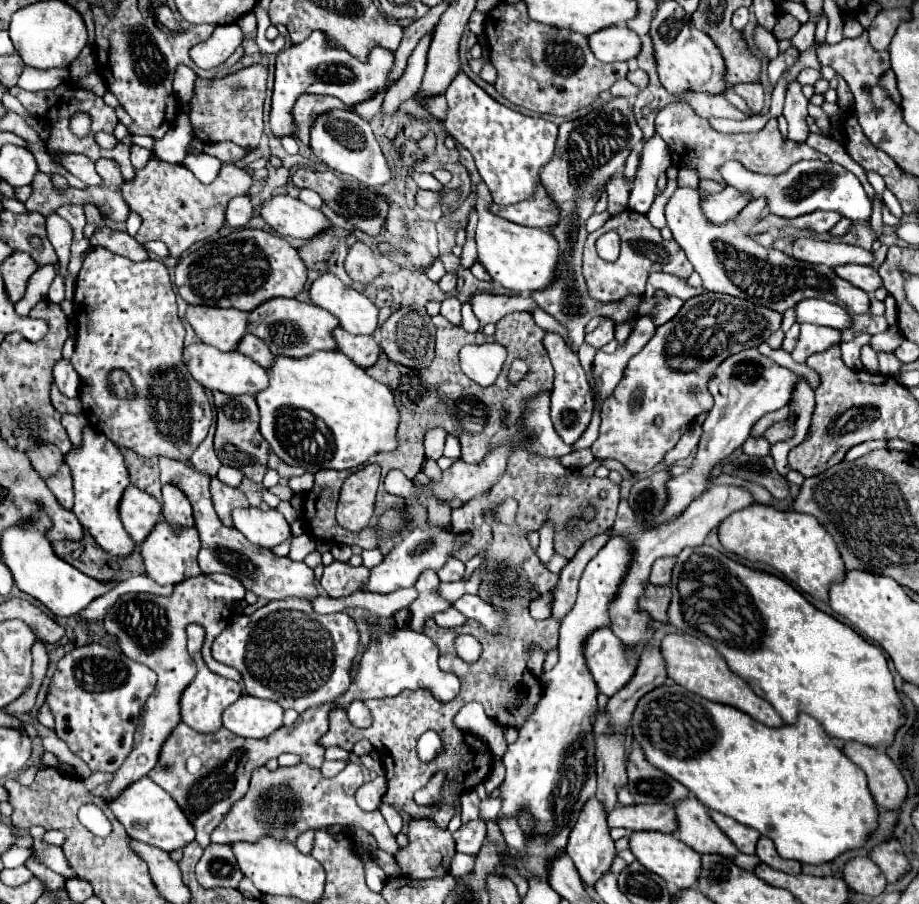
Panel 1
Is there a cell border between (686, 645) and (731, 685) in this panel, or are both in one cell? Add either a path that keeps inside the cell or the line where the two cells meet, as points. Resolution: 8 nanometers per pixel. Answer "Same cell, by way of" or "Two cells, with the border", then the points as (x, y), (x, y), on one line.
Same cell, by way of (711, 675)

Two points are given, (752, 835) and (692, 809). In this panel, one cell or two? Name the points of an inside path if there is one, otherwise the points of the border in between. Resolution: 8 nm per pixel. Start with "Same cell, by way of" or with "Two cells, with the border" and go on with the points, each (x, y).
Two cells, with the border (709, 811), (709, 815), (717, 824), (717, 827), (732, 840), (740, 852), (755, 855)

